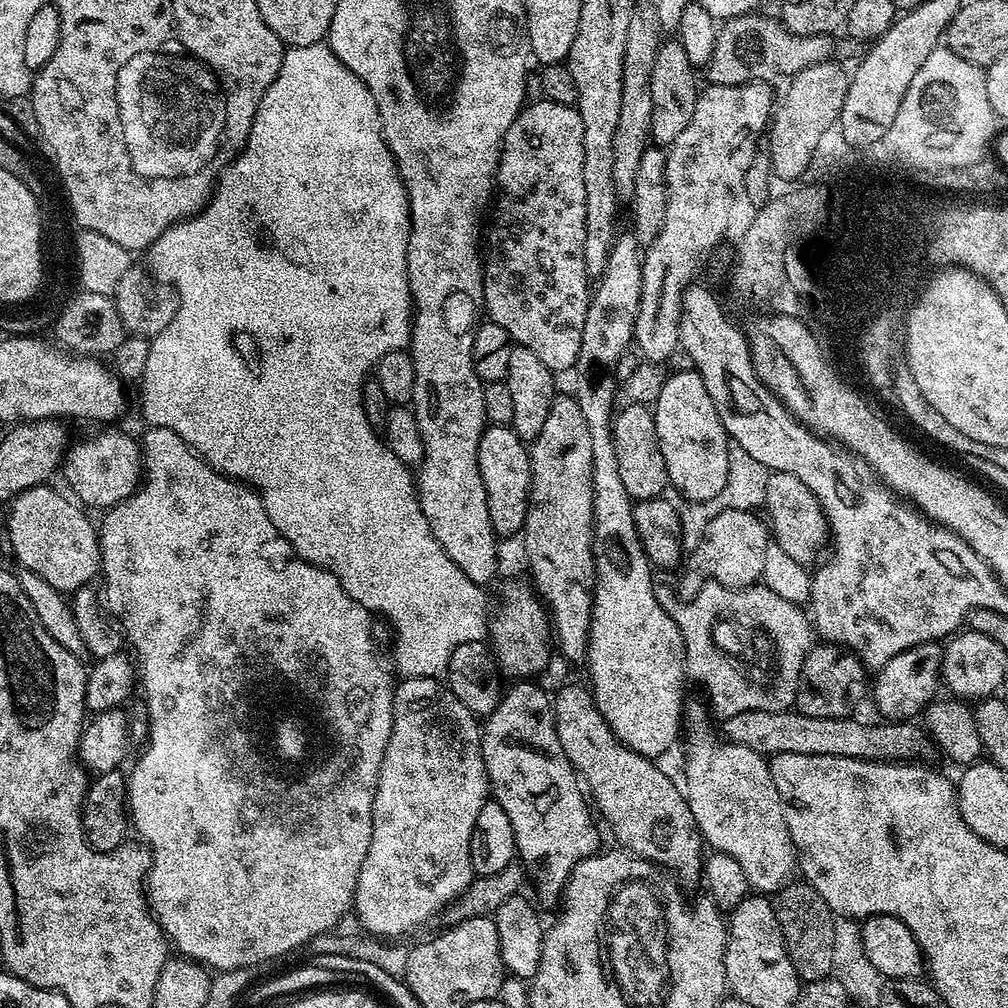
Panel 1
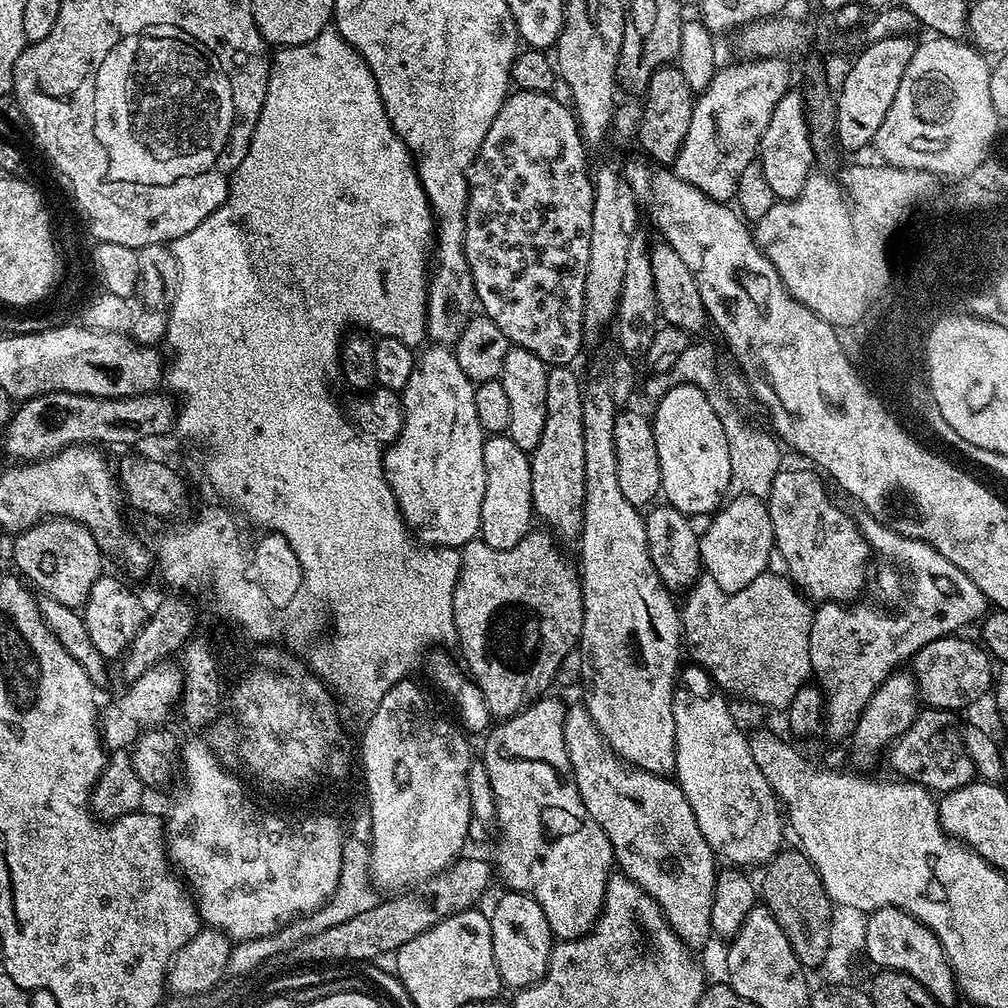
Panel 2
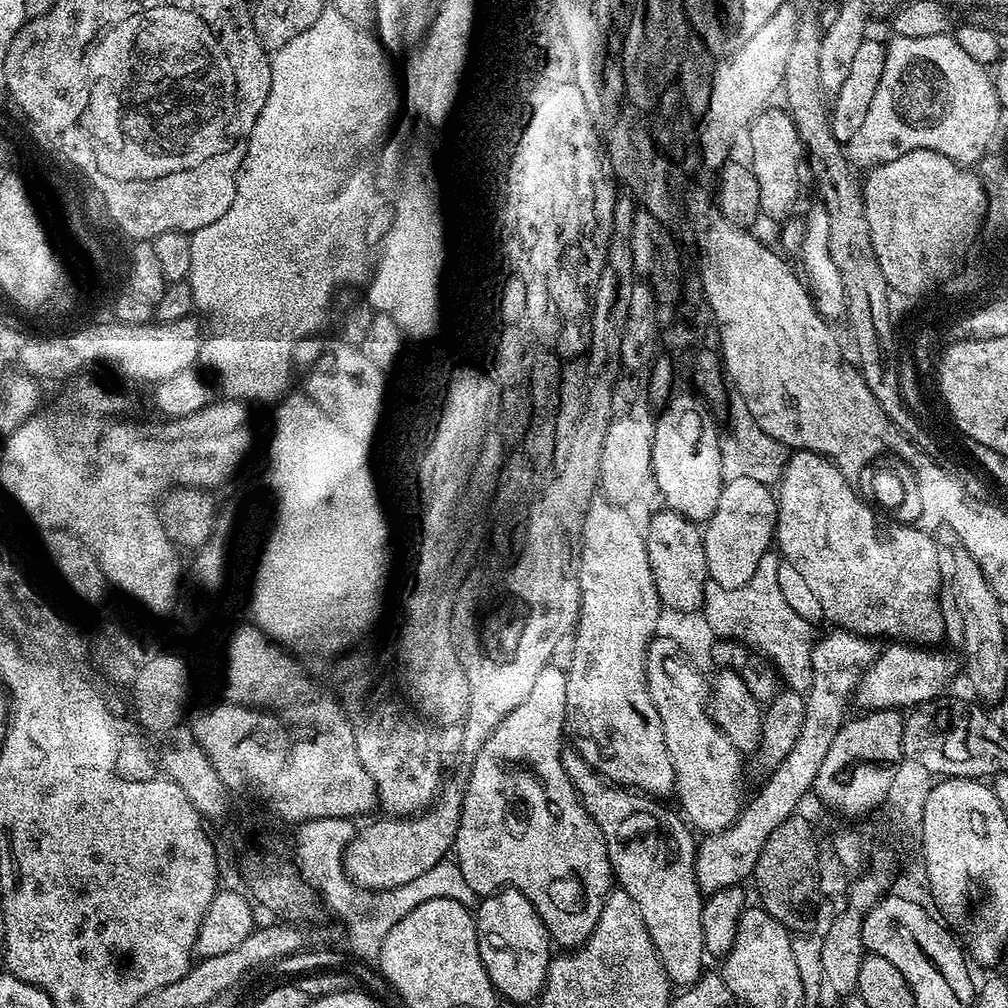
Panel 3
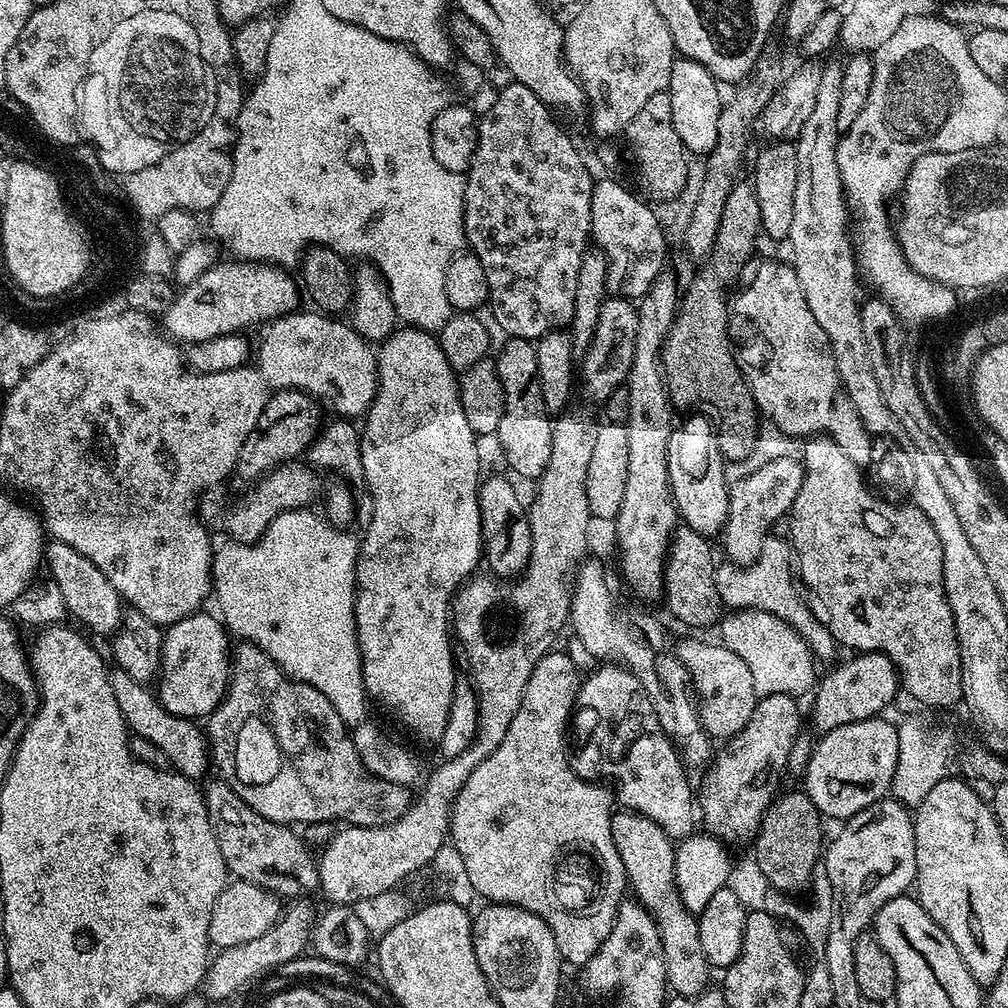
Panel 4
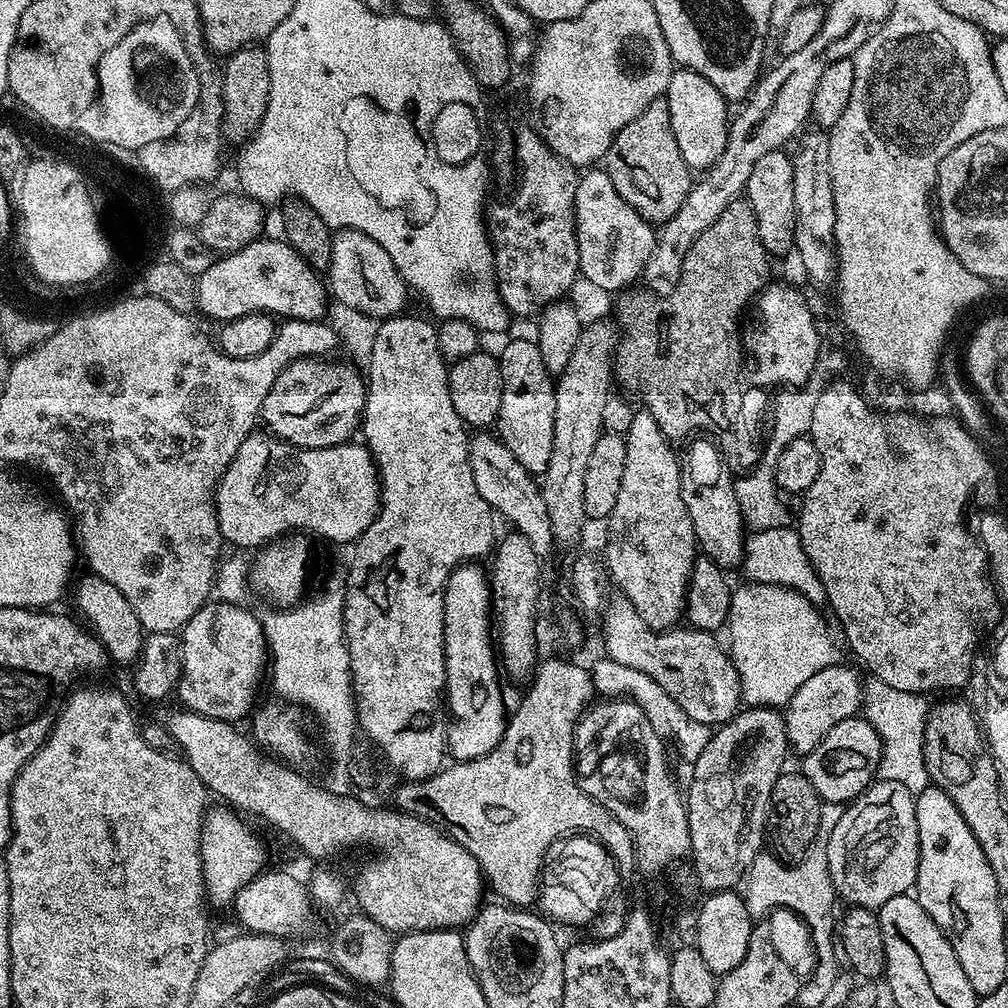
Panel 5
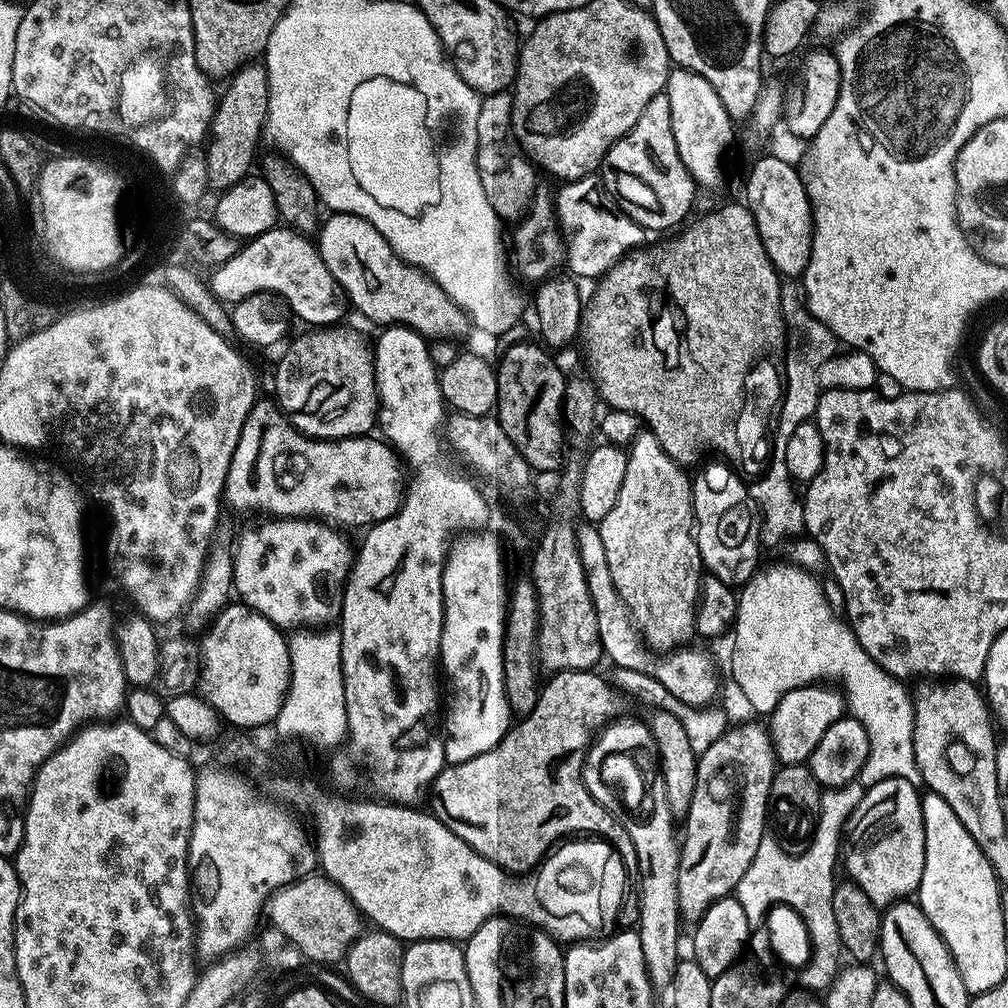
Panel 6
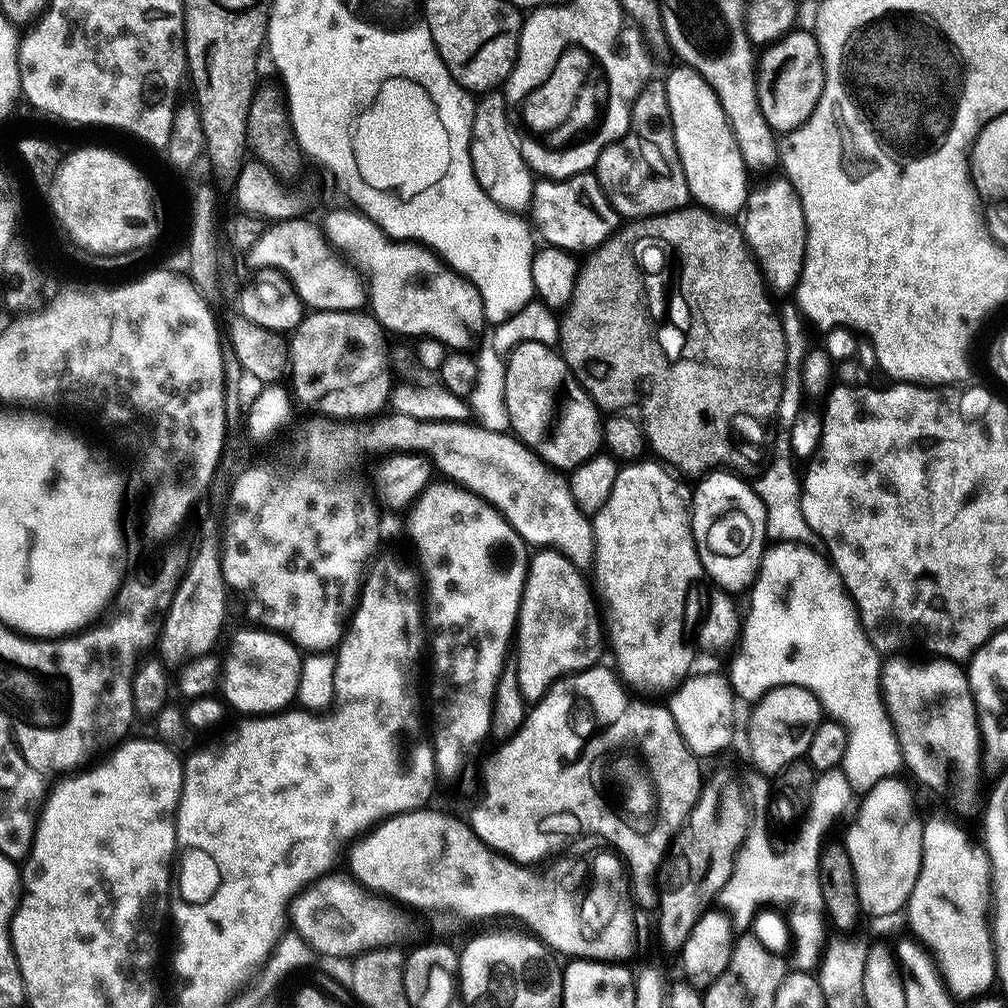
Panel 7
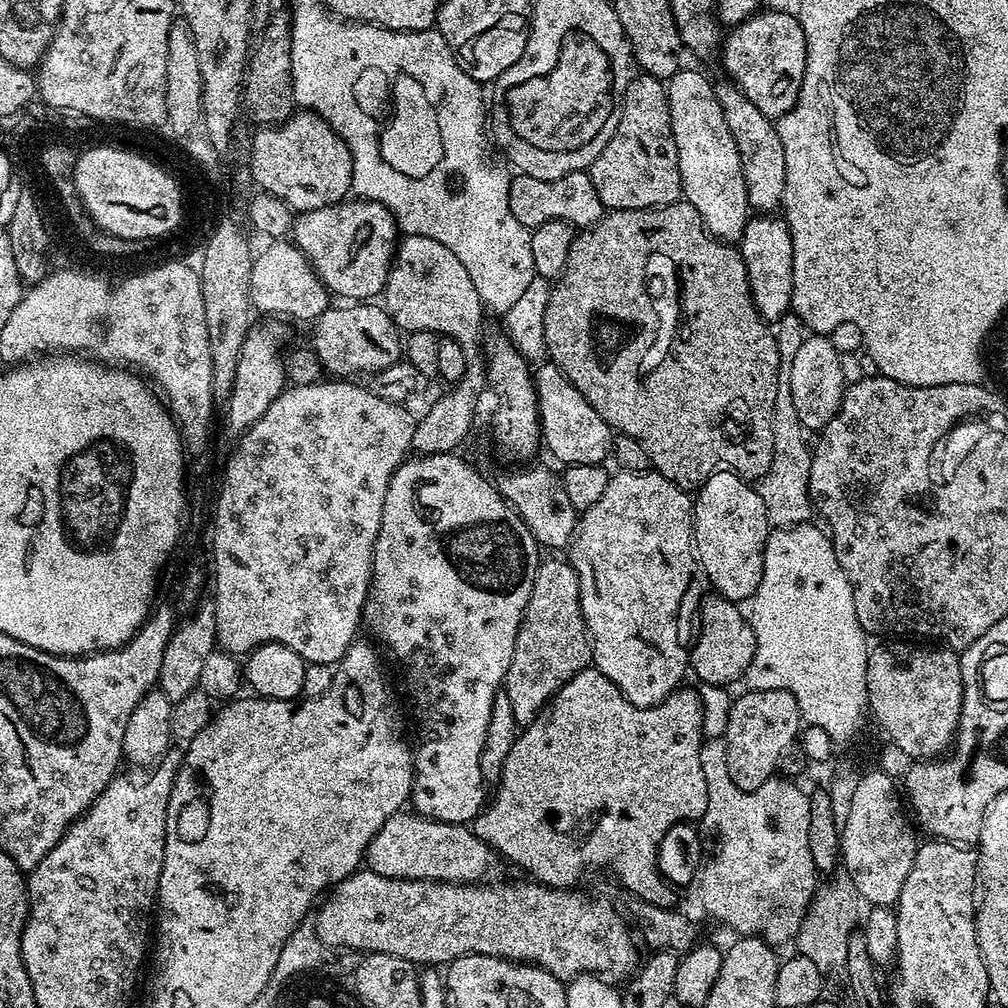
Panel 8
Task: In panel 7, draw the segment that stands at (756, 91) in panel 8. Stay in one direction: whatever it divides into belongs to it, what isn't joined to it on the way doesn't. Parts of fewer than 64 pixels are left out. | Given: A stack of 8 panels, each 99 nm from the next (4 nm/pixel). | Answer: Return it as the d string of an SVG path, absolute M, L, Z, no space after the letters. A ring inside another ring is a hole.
M793 30L767 45L758 56L756 89L758 102L762 106L762 118L772 127L773 132L793 132L806 122L814 110L819 96L816 94L816 59L820 47L811 31Z

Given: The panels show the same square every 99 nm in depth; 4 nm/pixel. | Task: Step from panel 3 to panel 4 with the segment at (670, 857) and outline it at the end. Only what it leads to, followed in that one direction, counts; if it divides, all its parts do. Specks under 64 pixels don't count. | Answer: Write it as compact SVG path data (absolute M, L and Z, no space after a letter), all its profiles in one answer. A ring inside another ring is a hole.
M620 810L612 818L612 841L620 855L620 865L628 876L628 884L641 904L656 917L666 958L667 987L677 996L697 996L709 991L710 965L698 938L698 919L684 907L676 888L676 844L650 818L637 812ZM673 988L673 989L672 989Z

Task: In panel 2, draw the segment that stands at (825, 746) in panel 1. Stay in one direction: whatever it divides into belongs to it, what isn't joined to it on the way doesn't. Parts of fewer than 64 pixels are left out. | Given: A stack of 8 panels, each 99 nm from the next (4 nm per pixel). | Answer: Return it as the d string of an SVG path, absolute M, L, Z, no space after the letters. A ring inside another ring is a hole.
M925 707L917 711L914 722L906 734L902 734L897 740L892 741L887 749L888 764L893 768L897 777L903 778L908 782L921 784L926 789L936 794L953 792L962 786L973 783L977 779L976 767L971 757L965 752L963 743L958 742L958 732L956 736L956 720L951 711L942 708Z

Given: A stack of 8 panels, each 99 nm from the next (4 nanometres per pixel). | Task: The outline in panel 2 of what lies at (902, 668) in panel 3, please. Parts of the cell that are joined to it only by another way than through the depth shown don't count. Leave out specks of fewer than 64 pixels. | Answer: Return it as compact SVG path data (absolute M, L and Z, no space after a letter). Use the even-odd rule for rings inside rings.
M953 634L943 636L918 650L910 661L910 671L916 677L918 696L927 707L942 708L945 710L957 710L964 708L967 704L972 704L984 691L991 689L994 684L994 660L987 651L977 641L963 640L963 635Z

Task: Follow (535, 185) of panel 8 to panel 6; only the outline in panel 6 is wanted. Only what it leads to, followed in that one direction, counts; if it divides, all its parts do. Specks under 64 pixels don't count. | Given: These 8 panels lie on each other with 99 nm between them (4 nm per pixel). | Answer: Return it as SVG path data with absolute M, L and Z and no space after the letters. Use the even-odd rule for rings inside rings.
M599 175L570 180L561 183L559 187L560 193L554 196L556 222L561 233L568 239L566 264L567 267L572 267L570 272L573 277L599 278L610 271L621 257L639 249L645 243L645 229L616 207L612 197L604 191Z

